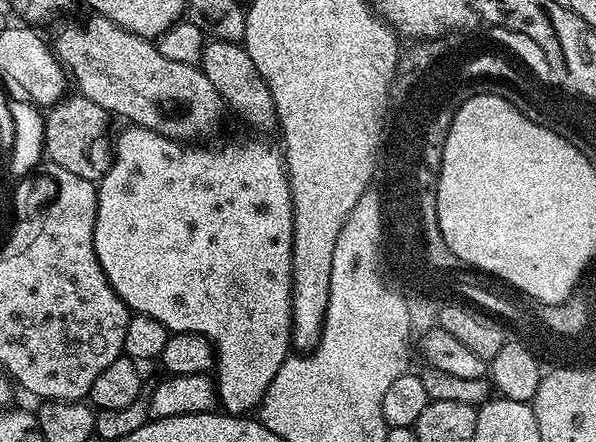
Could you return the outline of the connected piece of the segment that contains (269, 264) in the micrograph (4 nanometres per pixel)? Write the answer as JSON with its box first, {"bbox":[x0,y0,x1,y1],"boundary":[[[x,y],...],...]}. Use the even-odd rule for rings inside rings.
{"bbox":[93,125,293,415],"boundary":[[[142,125],[125,128],[129,129],[123,130],[118,137],[115,137],[113,162],[97,185],[97,214],[95,215],[93,246],[95,247],[95,255],[99,259],[99,267],[103,267],[103,275],[107,275],[107,283],[111,283],[115,295],[119,295],[119,299],[123,299],[123,303],[133,313],[142,313],[151,319],[157,319],[159,323],[163,323],[163,327],[169,329],[170,333],[197,333],[201,337],[206,337],[208,341],[212,341],[215,346],[215,384],[220,408],[224,412],[234,415],[252,414],[265,397],[271,379],[275,379],[275,371],[279,371],[279,367],[285,362],[286,357],[290,356],[293,340],[293,199],[291,197],[291,187],[289,186],[289,175],[285,171],[285,158],[282,150],[278,146],[276,149],[269,142],[269,139],[261,139],[265,141],[229,141],[226,145],[215,146],[214,149],[192,149],[189,146],[192,144],[186,143],[184,140],[165,137],[161,133],[145,129]]]}

